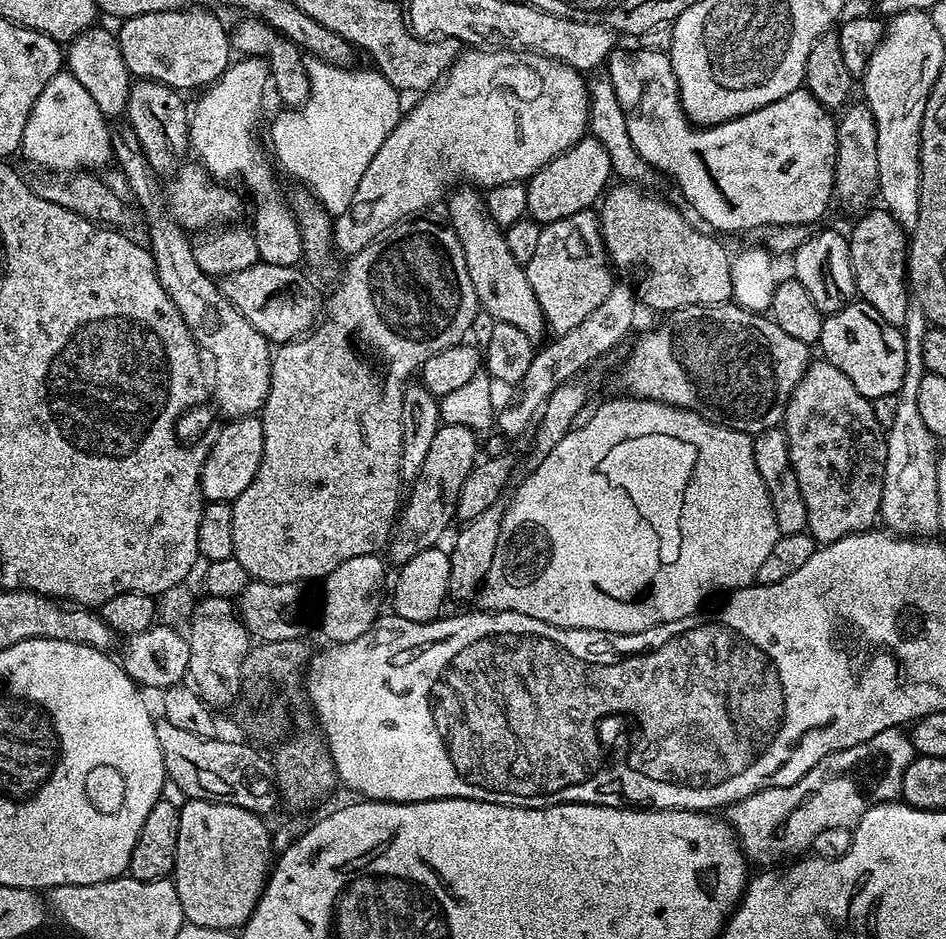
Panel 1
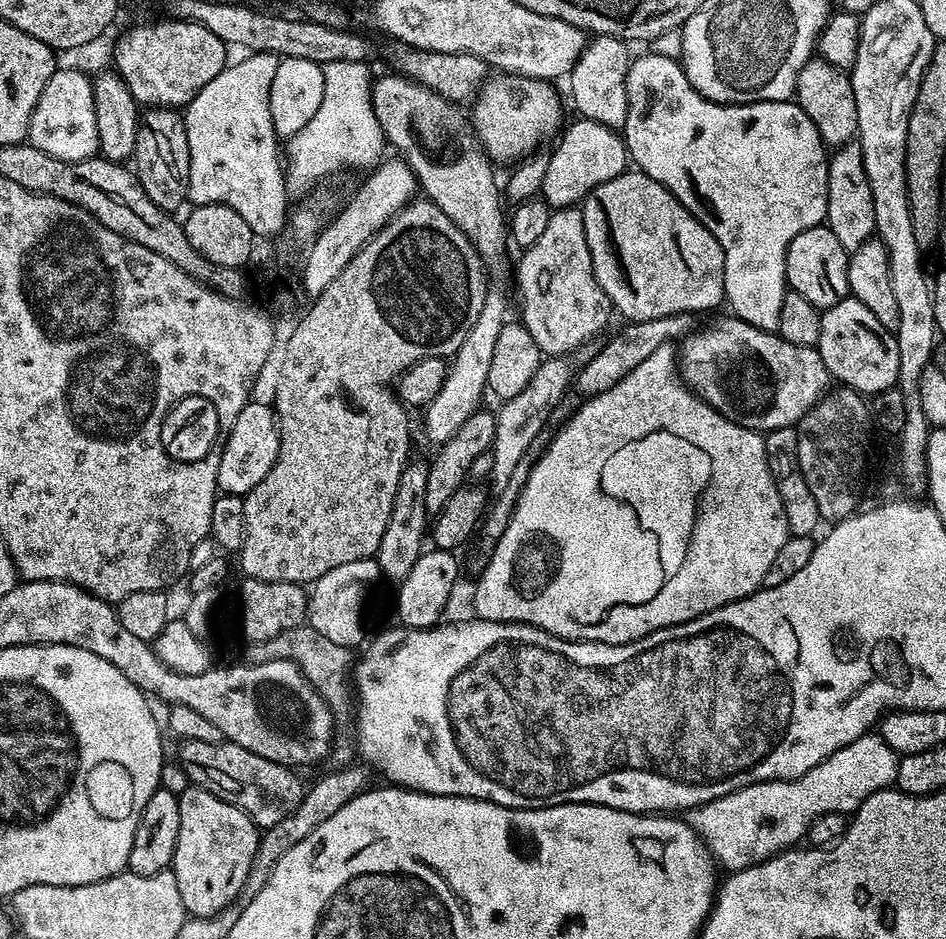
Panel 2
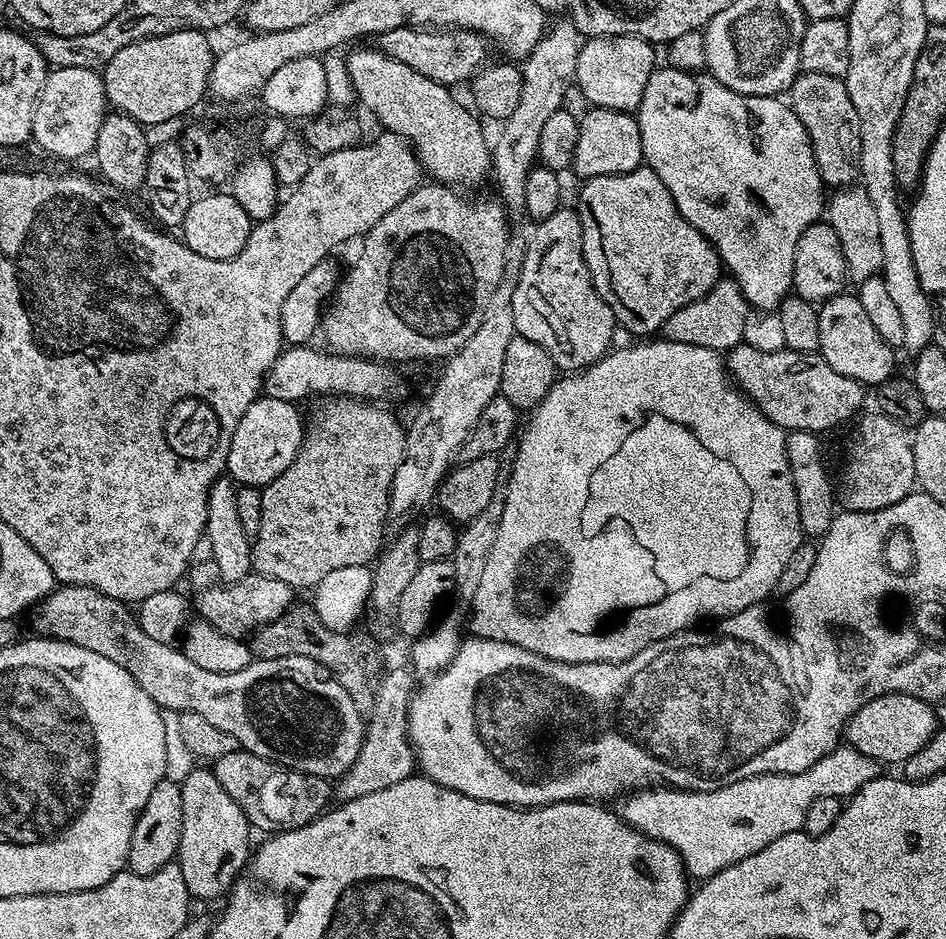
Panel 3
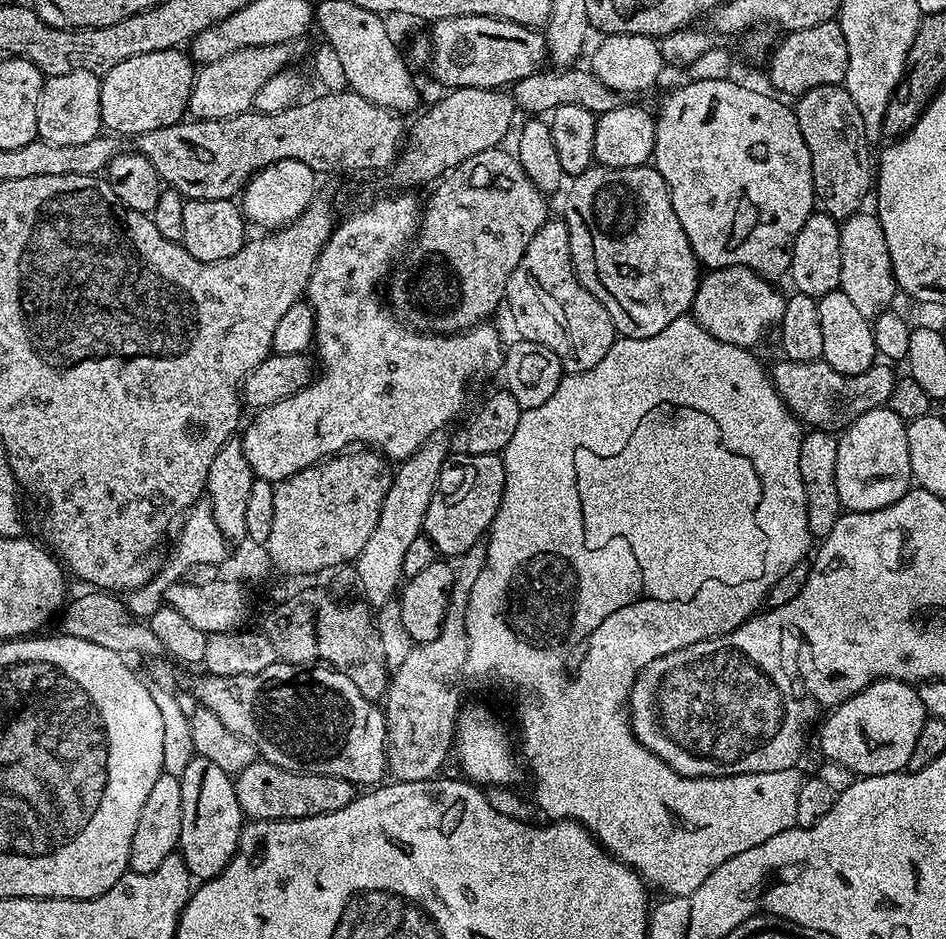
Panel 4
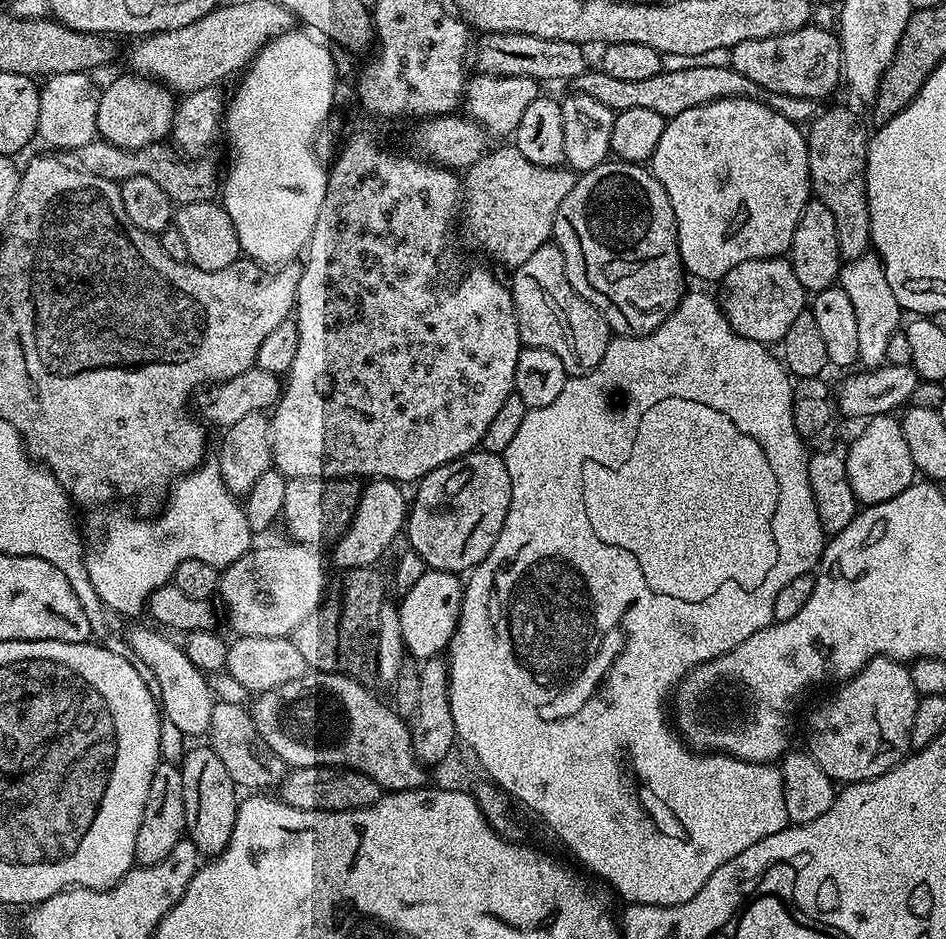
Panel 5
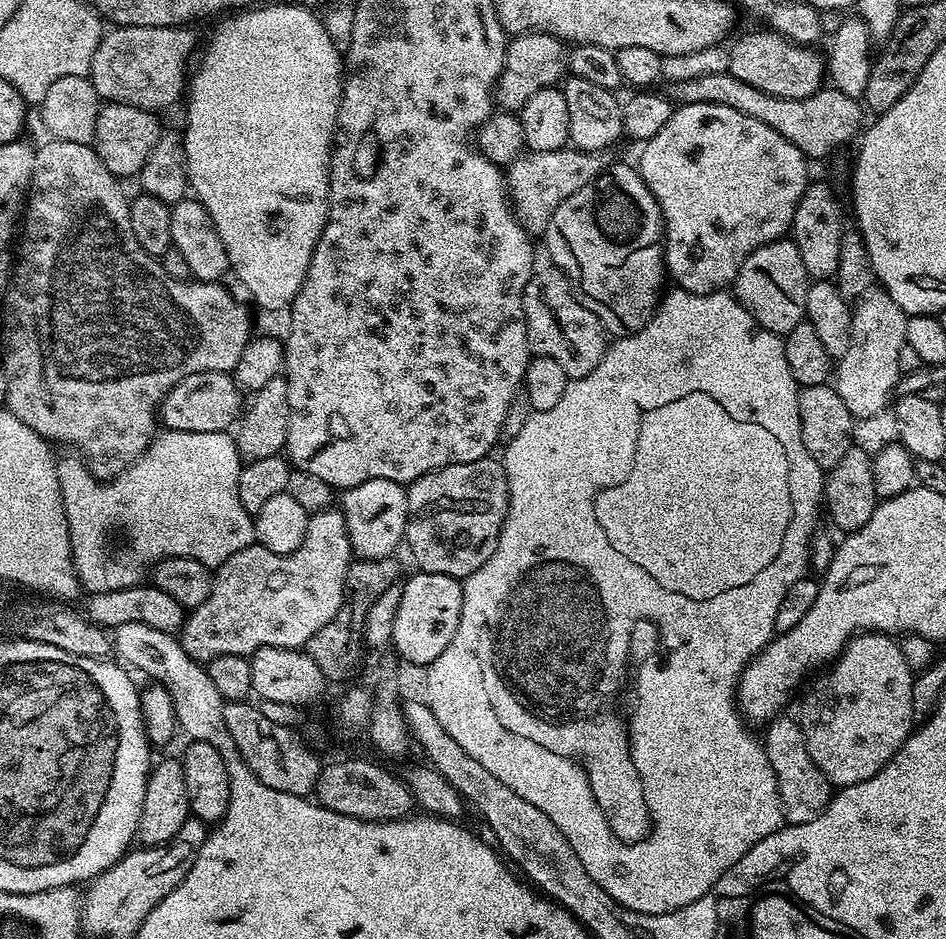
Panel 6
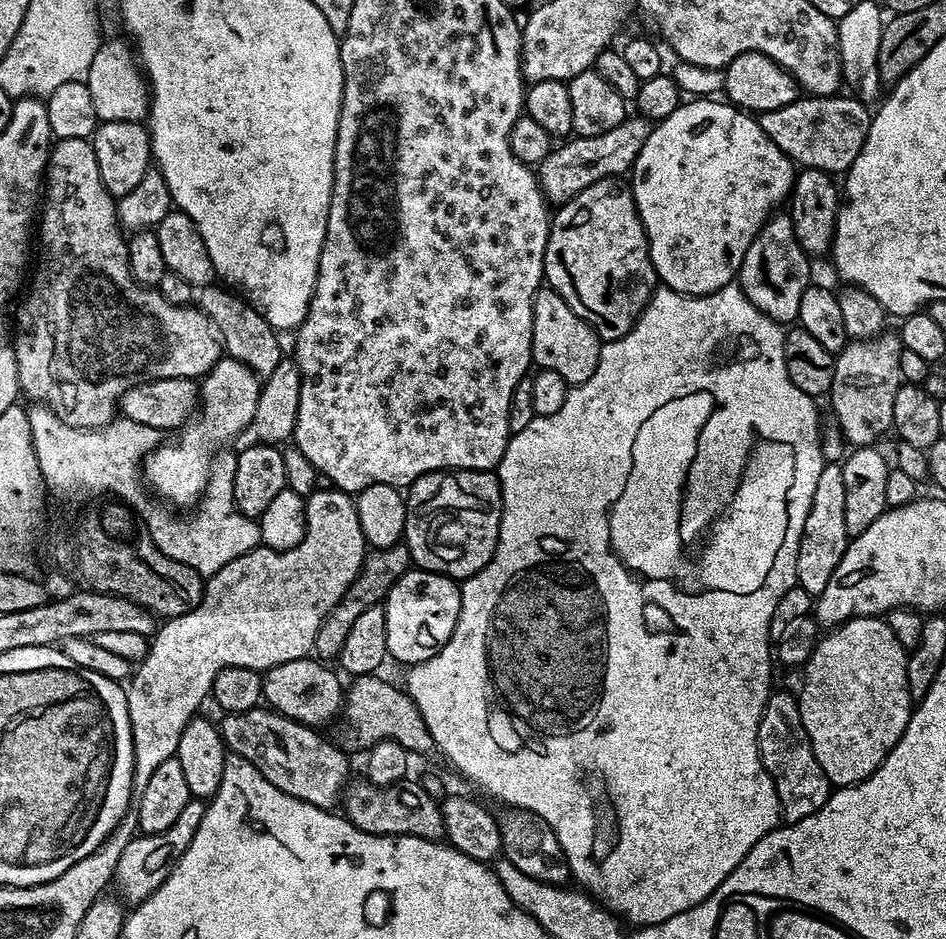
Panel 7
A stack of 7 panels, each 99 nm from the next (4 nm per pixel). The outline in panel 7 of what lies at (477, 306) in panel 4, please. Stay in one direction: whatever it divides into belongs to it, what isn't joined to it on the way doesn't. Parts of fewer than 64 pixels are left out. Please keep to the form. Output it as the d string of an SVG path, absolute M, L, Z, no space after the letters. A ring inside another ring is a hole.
M628 114L614 130L606 130L606 134L593 136L573 135L563 142L557 143L548 157L538 166L540 191L549 205L559 206L574 198L586 186L594 186L594 182L609 178L620 178L631 173L638 154L642 154L642 146L646 146L646 138L650 138L654 124L648 117L639 114Z

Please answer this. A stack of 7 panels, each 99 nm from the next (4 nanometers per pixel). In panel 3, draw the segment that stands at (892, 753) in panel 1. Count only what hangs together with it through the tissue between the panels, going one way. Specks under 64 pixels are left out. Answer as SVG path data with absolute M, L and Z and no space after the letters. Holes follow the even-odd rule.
M838 746L814 762L810 770L802 770L793 776L751 776L709 792L684 792L681 788L667 786L641 788L627 797L629 800L618 808L618 812L632 828L676 849L689 877L696 879L697 876L697 881L703 882L726 870L726 866L734 866L734 862L742 862L742 858L750 858L750 854L758 854L758 850L770 846L774 838L801 831L806 810L810 810L810 802L814 802L814 798L850 797L881 772L881 765L866 754Z

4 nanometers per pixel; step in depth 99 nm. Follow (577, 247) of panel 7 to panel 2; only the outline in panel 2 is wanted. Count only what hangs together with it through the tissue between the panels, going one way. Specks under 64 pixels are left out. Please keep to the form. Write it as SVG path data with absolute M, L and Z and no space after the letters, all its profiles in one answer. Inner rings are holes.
M625 170L618 178L610 178L610 182L602 182L602 186L592 189L589 196L584 197L582 201L582 211L586 226L586 246L590 246L590 258L594 266L594 274L598 278L598 286L602 286L602 290L610 298L613 309L619 315L621 312L625 316L623 318L625 321L650 322L654 318L666 318L670 314L683 312L701 314L700 312L708 312L711 308L725 303L724 251L718 238L714 238L714 234L710 234L710 230L706 230L706 226L702 226L702 222L698 222L698 218L694 218L694 214L690 214L690 210L686 210L686 206L682 206L682 202L678 202L674 194L670 194L670 190L654 178L650 178L639 170Z

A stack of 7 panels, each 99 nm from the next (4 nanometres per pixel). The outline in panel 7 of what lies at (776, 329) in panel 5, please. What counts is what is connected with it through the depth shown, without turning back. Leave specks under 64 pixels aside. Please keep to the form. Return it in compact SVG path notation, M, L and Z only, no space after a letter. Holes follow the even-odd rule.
M774 214L762 226L762 230L750 242L746 258L738 273L738 283L748 298L771 320L781 326L788 326L796 320L798 305L802 303L802 294L813 279L810 257L802 250L794 234L794 222L791 215Z

